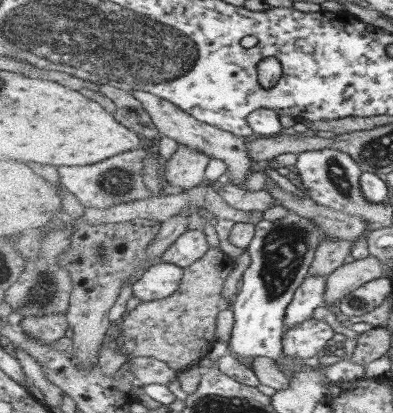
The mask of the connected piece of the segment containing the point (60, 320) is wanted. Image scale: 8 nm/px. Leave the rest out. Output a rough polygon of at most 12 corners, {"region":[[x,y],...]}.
{"region":[[67,314],[26,317],[20,328],[53,345],[70,328]]}

